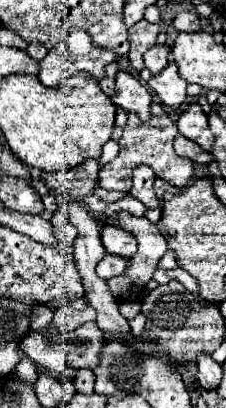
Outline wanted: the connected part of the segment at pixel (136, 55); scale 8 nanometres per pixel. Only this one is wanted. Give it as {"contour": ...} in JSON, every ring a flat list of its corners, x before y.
{"contour":[[141,19,139,23,135,23,129,29,129,45,131,45,131,51,129,51,127,57,129,57,131,65,133,65,133,69,141,71,145,67,143,65,143,53,155,45,157,35,159,35,159,25,147,23,145,19]]}

